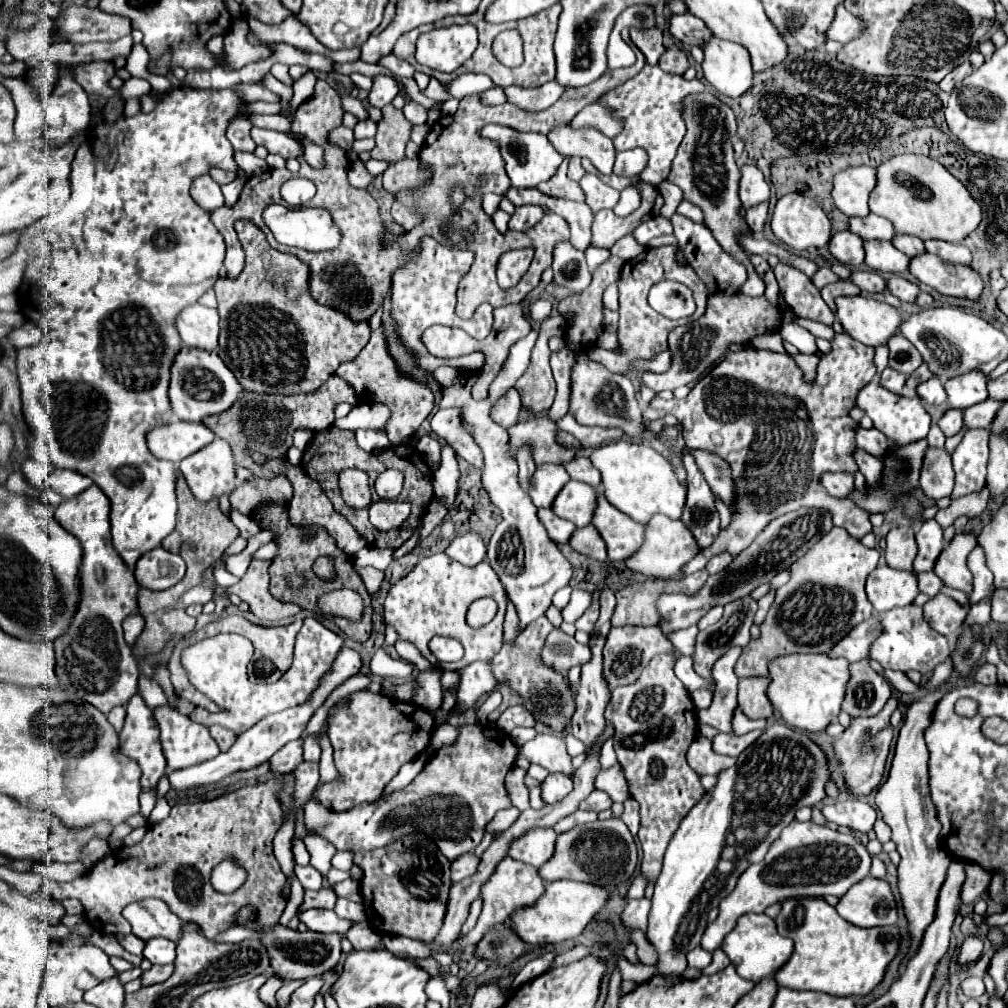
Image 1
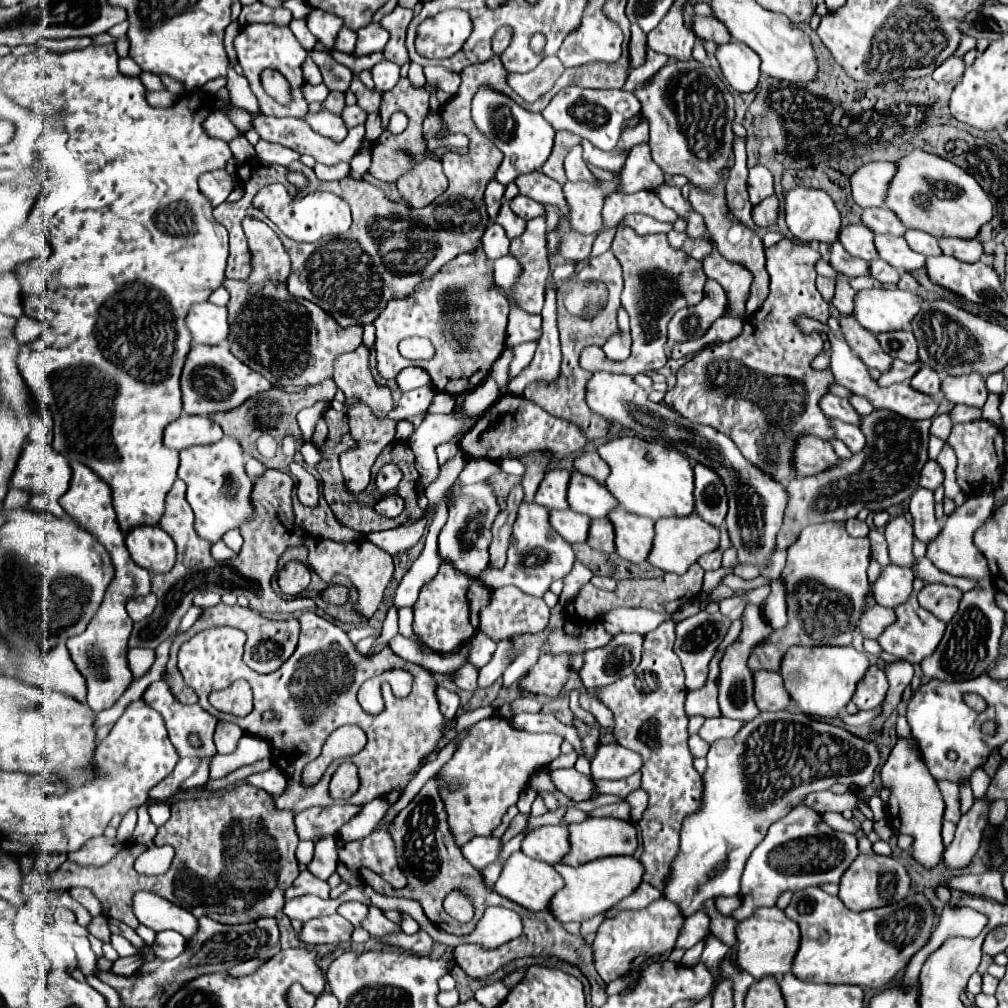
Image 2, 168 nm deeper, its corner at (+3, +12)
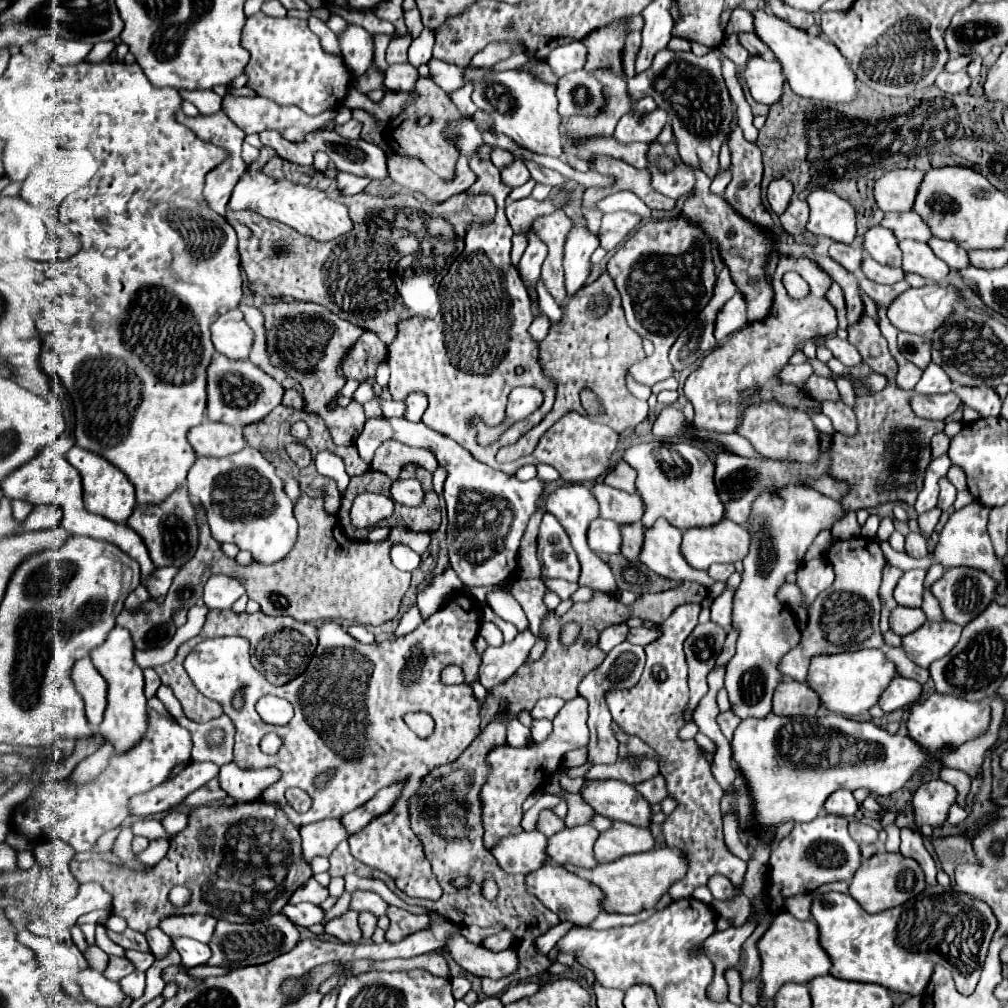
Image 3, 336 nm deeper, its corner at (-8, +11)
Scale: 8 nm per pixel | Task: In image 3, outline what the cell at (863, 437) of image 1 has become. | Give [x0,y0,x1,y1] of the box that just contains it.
[801,375,839,401]

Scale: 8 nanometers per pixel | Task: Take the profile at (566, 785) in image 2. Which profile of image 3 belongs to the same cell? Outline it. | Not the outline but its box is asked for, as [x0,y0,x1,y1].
[581,781,651,829]

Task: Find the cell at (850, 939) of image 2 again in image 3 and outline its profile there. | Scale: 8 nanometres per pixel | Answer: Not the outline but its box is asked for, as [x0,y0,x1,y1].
[811,887,997,995]

